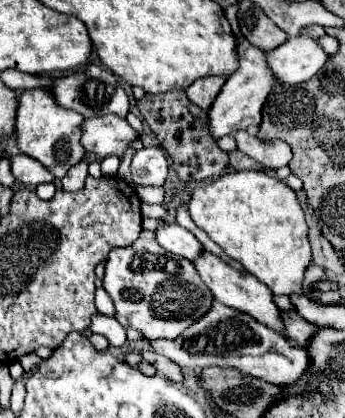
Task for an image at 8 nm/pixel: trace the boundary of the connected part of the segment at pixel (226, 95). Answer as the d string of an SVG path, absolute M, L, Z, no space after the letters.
M238 37L238 53L240 53L240 67L226 79L222 91L218 93L214 105L208 111L210 117L210 133L220 139L224 135L234 135L240 129L258 127L262 121L262 107L272 91L272 87L278 83L274 71L270 69L266 61L266 51L250 45L244 37Z

